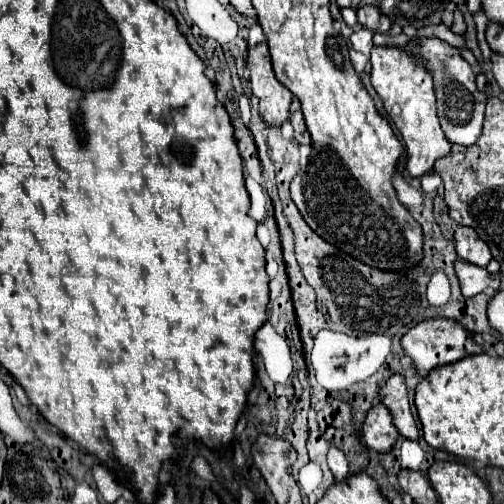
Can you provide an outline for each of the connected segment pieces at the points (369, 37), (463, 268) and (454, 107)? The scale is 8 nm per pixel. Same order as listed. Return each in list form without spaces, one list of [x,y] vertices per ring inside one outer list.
[[[359,27],[351,35],[351,43],[355,51],[361,51],[365,57],[369,57],[369,51],[373,49],[373,31],[365,31],[365,27]]]
[[[457,259],[455,263],[455,273],[459,277],[461,283],[461,293],[465,297],[475,297],[477,293],[485,291],[487,287],[499,287],[499,277],[497,275],[489,275],[487,269],[477,267],[473,263],[465,263],[461,259]]]
[[[413,37],[411,43],[403,47],[407,55],[413,59],[421,61],[427,71],[433,73],[433,83],[435,83],[435,97],[437,97],[437,109],[439,109],[439,121],[441,127],[451,143],[457,145],[473,145],[481,137],[481,127],[483,127],[483,109],[487,95],[477,91],[475,85],[475,71],[471,65],[461,57],[459,49],[441,41],[439,37]]]

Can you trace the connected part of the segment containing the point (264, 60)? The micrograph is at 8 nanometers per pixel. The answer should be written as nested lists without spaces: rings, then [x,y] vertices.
[[[259,43],[247,53],[247,67],[251,71],[253,95],[259,99],[259,113],[267,125],[281,127],[289,119],[289,105],[293,95],[277,81],[271,69],[271,55],[267,43]]]

